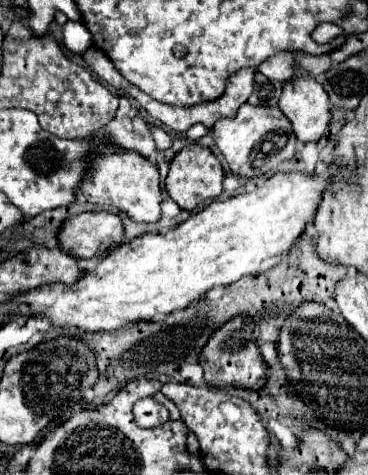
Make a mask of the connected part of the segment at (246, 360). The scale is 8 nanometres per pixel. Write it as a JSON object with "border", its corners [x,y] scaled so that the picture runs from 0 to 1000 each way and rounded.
{"border":[[[636,669],[614,678],[554,728],[543,745],[543,771],[554,775],[554,800],[576,817],[679,817],[707,821],[723,808],[723,766],[701,737],[701,728],[685,720],[690,686],[668,669]]]}

